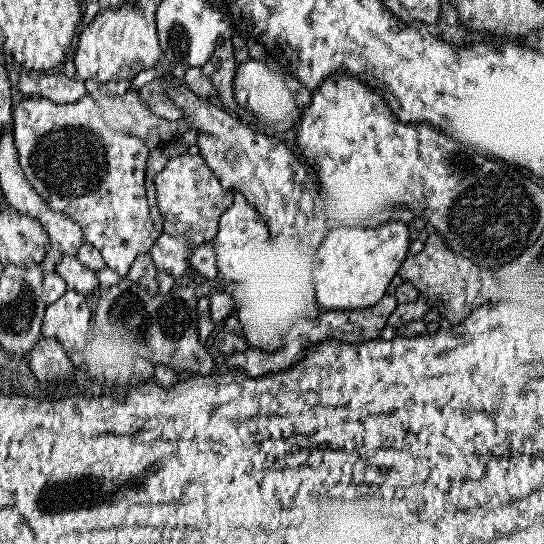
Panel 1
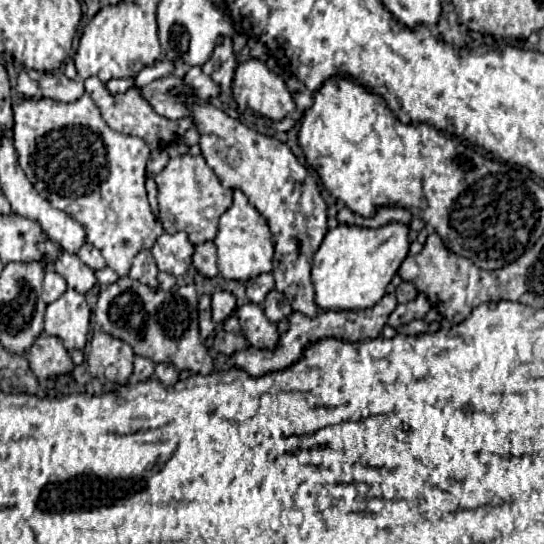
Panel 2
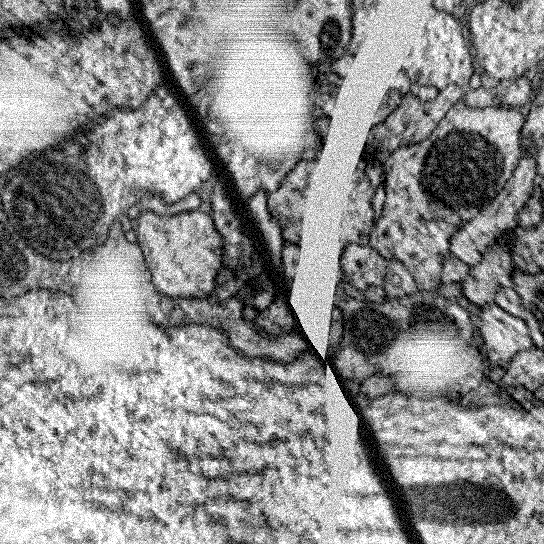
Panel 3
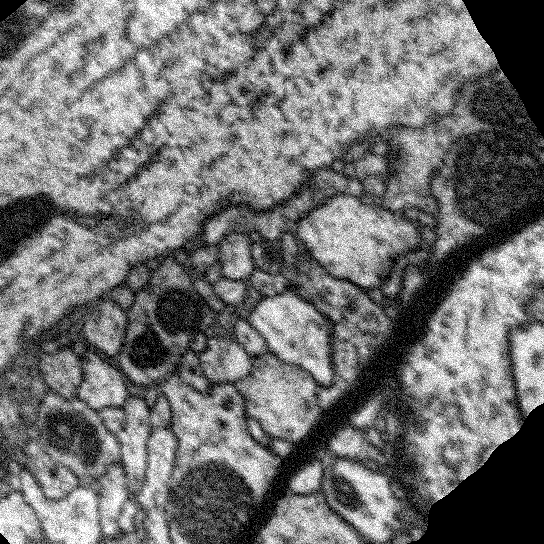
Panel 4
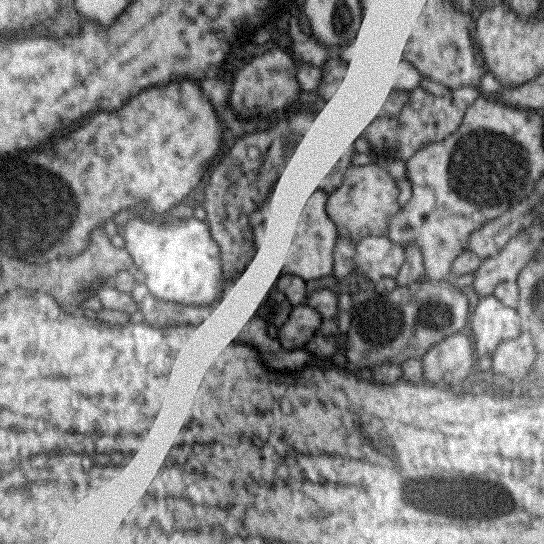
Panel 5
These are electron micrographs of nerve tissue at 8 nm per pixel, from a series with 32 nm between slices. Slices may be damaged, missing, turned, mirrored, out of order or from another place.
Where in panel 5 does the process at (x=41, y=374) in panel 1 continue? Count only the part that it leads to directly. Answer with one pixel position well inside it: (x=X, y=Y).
(x=515, y=357)

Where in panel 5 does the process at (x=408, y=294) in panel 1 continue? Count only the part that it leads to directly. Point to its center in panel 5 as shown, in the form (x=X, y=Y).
(x=126, y=281)

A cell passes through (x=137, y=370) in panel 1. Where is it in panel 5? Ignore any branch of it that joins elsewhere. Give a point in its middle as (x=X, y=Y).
(x=412, y=369)

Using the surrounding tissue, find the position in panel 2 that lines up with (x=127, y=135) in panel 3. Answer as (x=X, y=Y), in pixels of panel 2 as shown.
(x=417, y=148)

